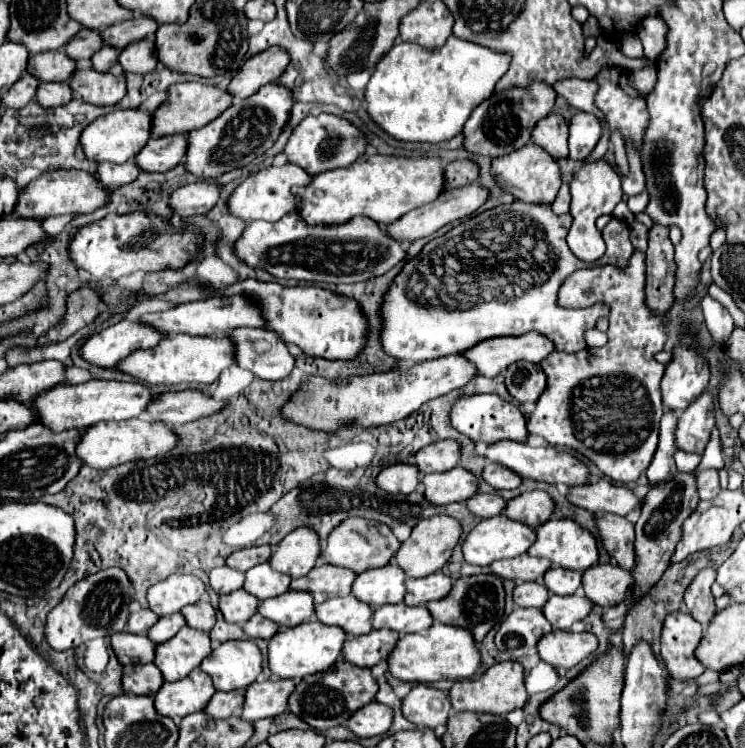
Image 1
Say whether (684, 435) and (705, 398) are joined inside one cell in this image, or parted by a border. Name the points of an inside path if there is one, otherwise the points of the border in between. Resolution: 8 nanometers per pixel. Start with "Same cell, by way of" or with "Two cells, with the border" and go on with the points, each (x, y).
Same cell, by way of (688, 420)

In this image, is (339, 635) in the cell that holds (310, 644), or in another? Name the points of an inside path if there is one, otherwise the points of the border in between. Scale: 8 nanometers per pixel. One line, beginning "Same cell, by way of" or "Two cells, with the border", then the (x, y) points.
Same cell, by way of (324, 640)

